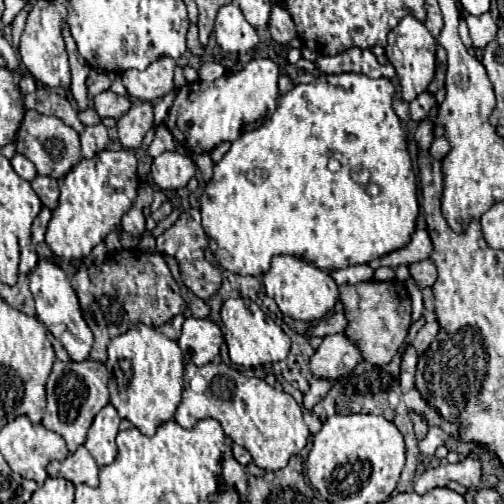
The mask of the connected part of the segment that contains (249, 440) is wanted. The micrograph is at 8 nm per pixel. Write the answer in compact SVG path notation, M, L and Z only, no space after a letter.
M186 362L182 402L176 408L174 420L182 428L192 428L198 420L204 418L218 420L226 436L232 442L244 446L252 454L254 464L264 470L284 468L290 456L298 454L310 438L302 410L290 394L282 390L278 392L274 386L266 384L260 378L248 378L224 362L210 362L200 368L192 362Z

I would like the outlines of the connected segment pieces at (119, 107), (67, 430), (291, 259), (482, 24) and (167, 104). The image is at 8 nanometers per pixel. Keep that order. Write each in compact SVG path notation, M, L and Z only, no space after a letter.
M110 90L100 92L98 96L94 96L94 108L102 118L120 118L128 108L130 108L130 100L126 96L116 96Z
M84 360L84 362L54 362L54 368L46 382L46 412L42 418L42 426L58 432L66 444L68 450L74 452L84 440L86 430L92 424L94 416L108 404L108 372L102 362L96 360Z
M274 256L270 270L262 278L262 284L266 288L266 294L278 304L280 312L294 320L320 320L338 302L338 286L332 276L312 264L306 264L296 256Z
M490 14L466 16L466 22L468 22L468 30L470 30L474 48L484 48L486 44L490 44L496 38L496 24L490 18Z
M173 90L163 98L159 99L159 101L154 105L154 125L159 126L163 123L168 114L168 110L171 108L174 102L175 97L176 93Z

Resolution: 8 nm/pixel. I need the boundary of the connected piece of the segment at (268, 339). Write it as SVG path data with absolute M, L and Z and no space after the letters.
M236 298L226 300L222 304L222 324L224 324L224 338L228 344L230 360L242 368L255 368L265 364L273 364L278 360L284 360L290 352L290 338L282 332L282 328L268 318L256 302L248 298Z

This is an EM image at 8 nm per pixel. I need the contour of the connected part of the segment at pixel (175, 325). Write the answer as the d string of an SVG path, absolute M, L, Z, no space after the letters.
M178 314L178 316L174 316L170 322L166 322L162 328L160 328L160 332L164 334L164 336L168 336L168 338L172 338L172 340L178 340L180 338L180 330L182 330L182 322L186 320L186 316L184 314Z

